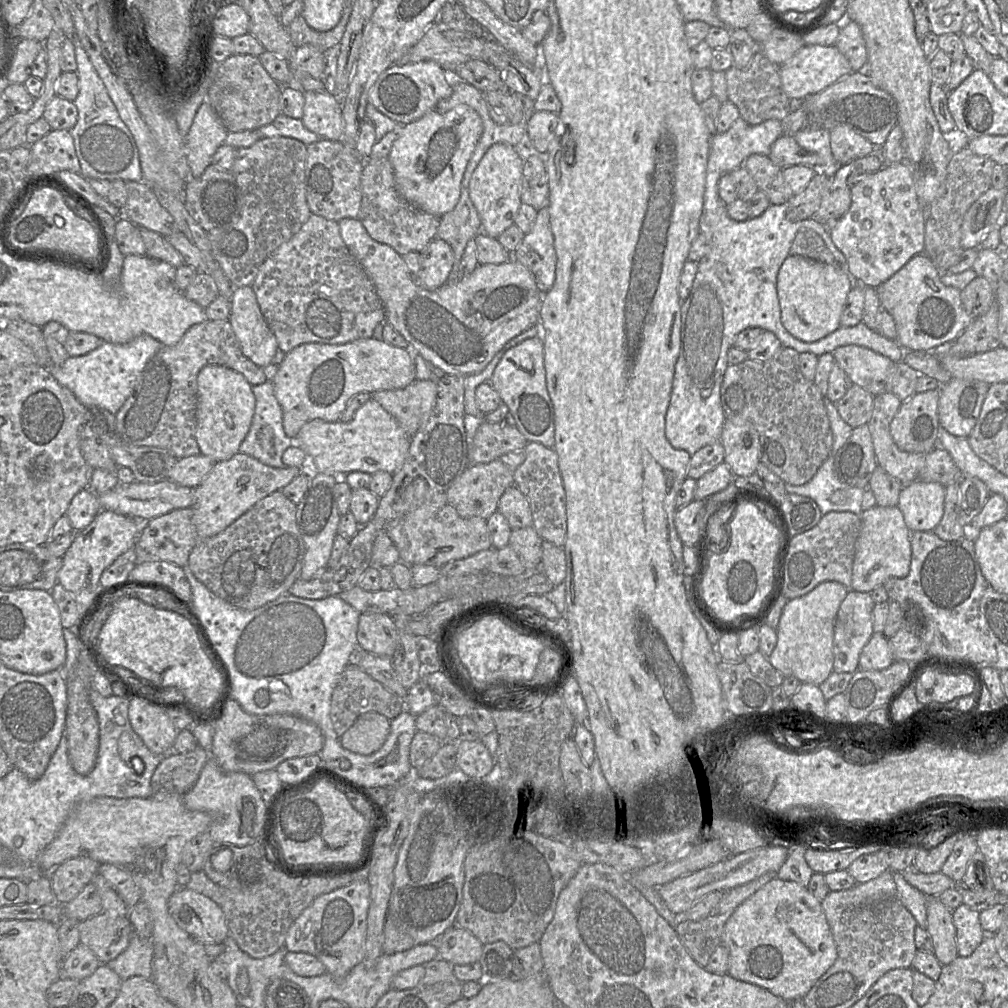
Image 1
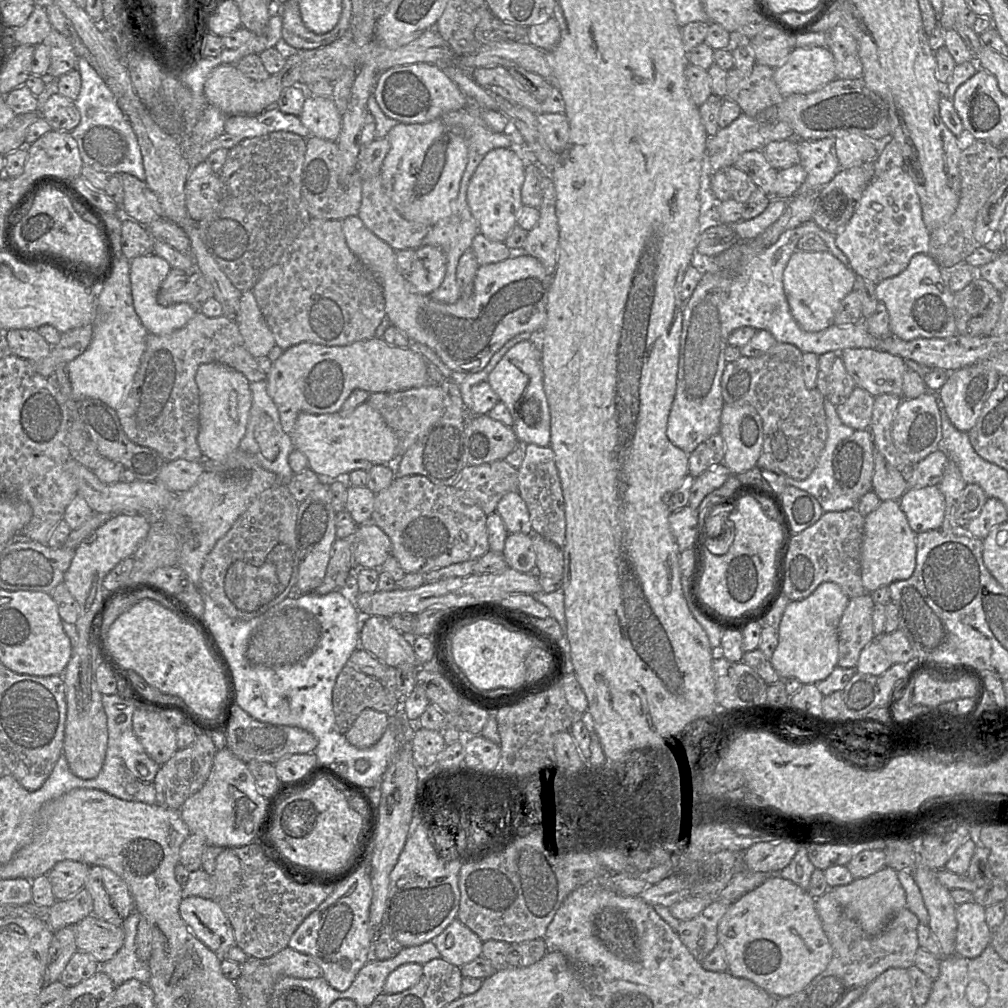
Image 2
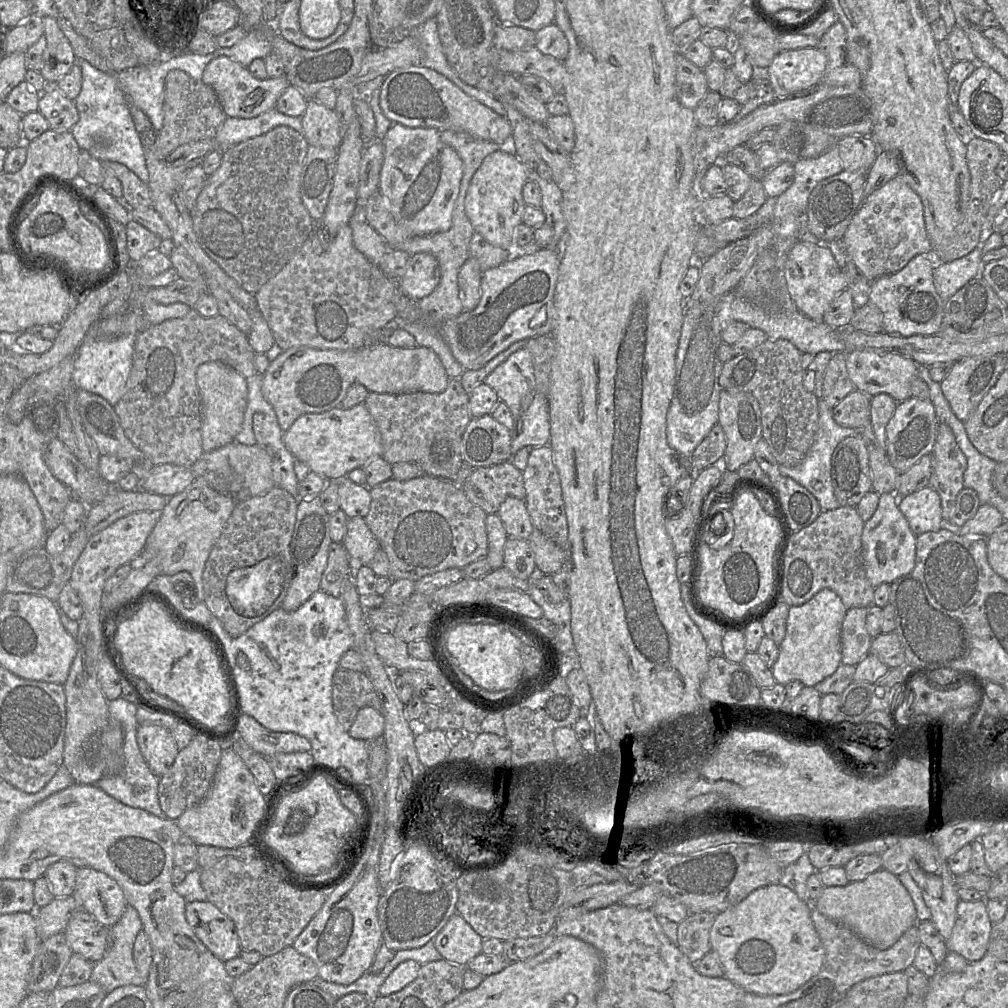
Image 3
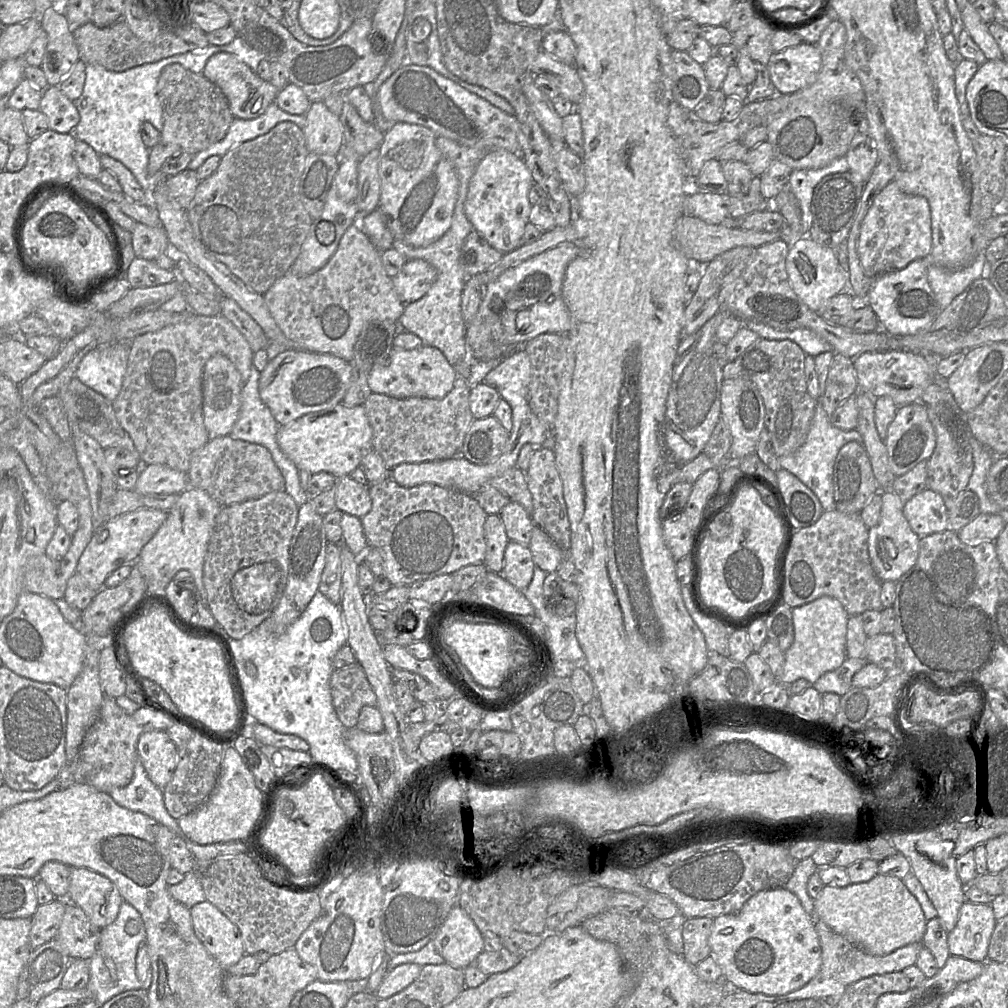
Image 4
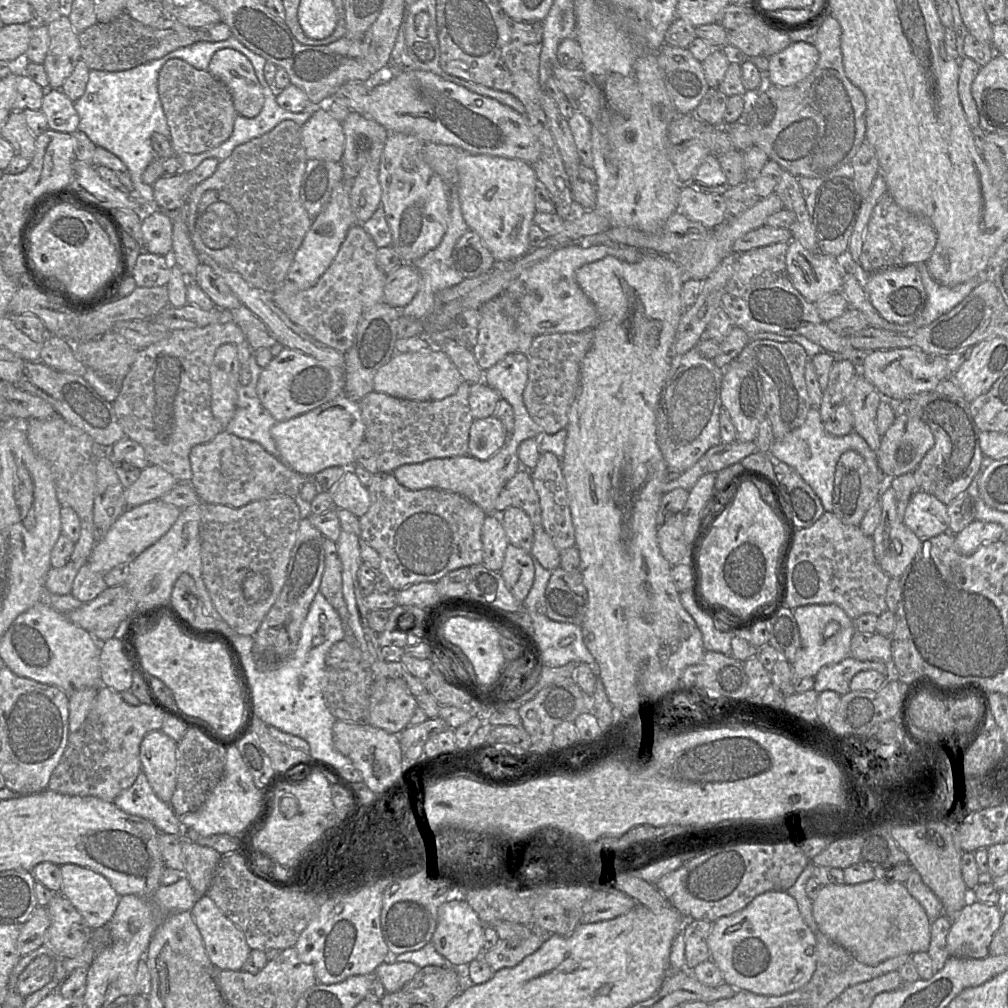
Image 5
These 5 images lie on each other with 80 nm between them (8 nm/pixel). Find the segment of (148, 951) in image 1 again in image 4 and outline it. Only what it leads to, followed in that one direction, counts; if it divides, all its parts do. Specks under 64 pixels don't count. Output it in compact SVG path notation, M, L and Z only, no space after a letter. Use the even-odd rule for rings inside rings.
M123 901L114 922L101 929L97 950L88 960L90 977L86 988L92 993L99 1006L117 994L141 988L141 983L136 974L136 956L139 947L145 942L146 929L141 914L130 903Z

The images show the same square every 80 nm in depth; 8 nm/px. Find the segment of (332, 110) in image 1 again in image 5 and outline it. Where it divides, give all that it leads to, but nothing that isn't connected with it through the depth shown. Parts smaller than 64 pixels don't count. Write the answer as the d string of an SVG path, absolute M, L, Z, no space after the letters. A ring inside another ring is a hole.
M327 105L315 109L310 118L301 126L301 140L308 159L341 162L344 153L345 135L342 123L327 111Z

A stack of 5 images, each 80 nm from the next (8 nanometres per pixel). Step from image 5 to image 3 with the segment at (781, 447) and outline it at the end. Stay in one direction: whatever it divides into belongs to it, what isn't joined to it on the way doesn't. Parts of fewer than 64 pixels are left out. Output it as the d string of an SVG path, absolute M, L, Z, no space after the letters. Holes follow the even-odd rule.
M818 399L818 429L814 441L803 461L795 467L779 465L781 476L790 477L806 488L818 501L821 511L834 510L840 507L833 490L831 480L831 457L835 447L846 437L860 433L855 428L845 428L838 425L832 414L832 409L824 399Z

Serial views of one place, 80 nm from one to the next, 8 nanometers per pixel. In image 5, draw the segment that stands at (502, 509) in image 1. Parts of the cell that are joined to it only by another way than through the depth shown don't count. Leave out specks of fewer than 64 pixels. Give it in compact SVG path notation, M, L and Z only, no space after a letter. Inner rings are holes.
M509 507L500 514L500 519L509 544L530 552L534 527L529 516L520 508Z

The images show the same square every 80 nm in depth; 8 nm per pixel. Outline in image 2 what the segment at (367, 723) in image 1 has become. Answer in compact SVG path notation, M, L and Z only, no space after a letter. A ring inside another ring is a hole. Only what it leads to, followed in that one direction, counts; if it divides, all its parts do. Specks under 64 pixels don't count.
M371 708L364 709L345 734L347 741L358 749L375 745L383 736L391 718Z

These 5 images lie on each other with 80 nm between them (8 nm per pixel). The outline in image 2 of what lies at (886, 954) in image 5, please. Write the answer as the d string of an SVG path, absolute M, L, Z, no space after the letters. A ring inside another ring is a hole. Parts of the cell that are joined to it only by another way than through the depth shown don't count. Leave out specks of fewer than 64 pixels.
M888 866L866 878L854 879L847 885L829 890L841 907L870 935L882 932L893 915L906 907L905 891L898 880L897 872Z

